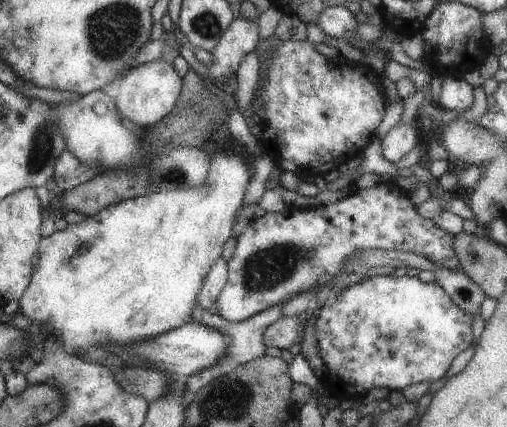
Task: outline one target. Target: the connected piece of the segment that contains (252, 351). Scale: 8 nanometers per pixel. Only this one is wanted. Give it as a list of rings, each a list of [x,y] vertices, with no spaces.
[[[283,303],[275,304],[263,311],[260,311],[258,314],[252,315],[247,319],[241,320],[239,322],[233,323],[231,321],[223,320],[220,316],[217,316],[217,328],[215,324],[207,324],[203,320],[203,315],[201,315],[200,323],[209,328],[213,328],[221,335],[227,336],[229,338],[227,344],[228,348],[225,350],[224,354],[214,363],[211,367],[207,369],[202,369],[193,375],[190,375],[187,378],[182,379],[182,382],[185,384],[183,405],[187,406],[192,400],[192,395],[206,386],[210,381],[213,381],[215,378],[224,376],[228,374],[231,370],[234,370],[236,367],[243,365],[245,362],[250,362],[252,359],[258,358],[259,356],[264,355],[265,346],[264,343],[260,340],[261,334],[271,325],[273,322],[276,322],[280,317],[282,317],[282,309],[284,307]]]

